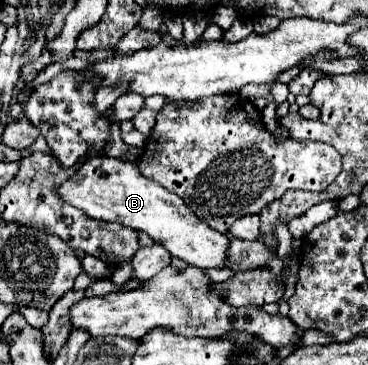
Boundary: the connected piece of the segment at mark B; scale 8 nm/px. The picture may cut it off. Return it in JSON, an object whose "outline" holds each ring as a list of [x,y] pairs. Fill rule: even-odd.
{"outline":[[[89,158],[81,170],[65,180],[57,194],[71,206],[83,210],[89,218],[103,222],[119,222],[123,226],[147,232],[155,242],[163,244],[165,250],[197,268],[223,268],[227,264],[229,236],[209,228],[199,220],[189,206],[169,190],[161,188],[157,182],[141,176],[135,162],[125,162],[117,158]]]}

